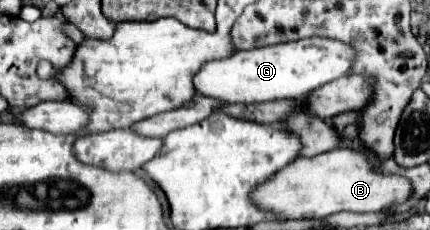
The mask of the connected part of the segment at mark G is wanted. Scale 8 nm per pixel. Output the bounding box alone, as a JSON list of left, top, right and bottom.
[194,38,354,104]

